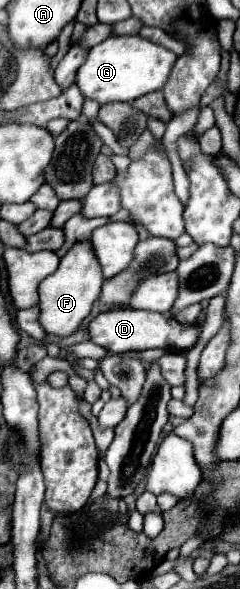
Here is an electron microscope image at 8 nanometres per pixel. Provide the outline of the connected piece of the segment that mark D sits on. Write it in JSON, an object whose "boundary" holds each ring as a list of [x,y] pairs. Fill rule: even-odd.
{"boundary":[[[117,307],[109,309],[105,313],[99,313],[89,323],[89,337],[95,345],[105,347],[111,353],[127,353],[127,351],[145,351],[145,349],[163,349],[171,347],[173,351],[187,351],[195,345],[199,335],[197,325],[181,325],[175,319],[167,319],[161,313],[151,311],[137,311],[129,307]]]}

